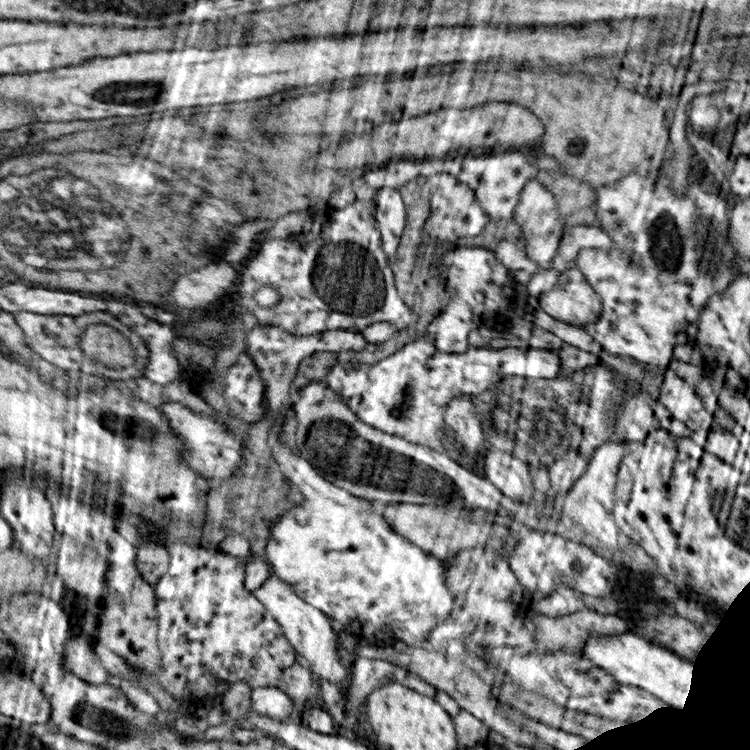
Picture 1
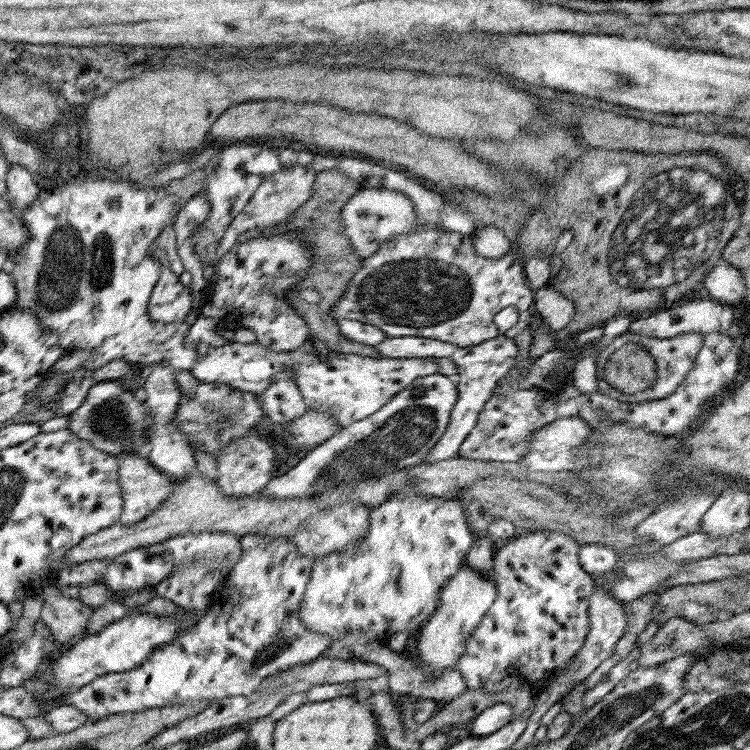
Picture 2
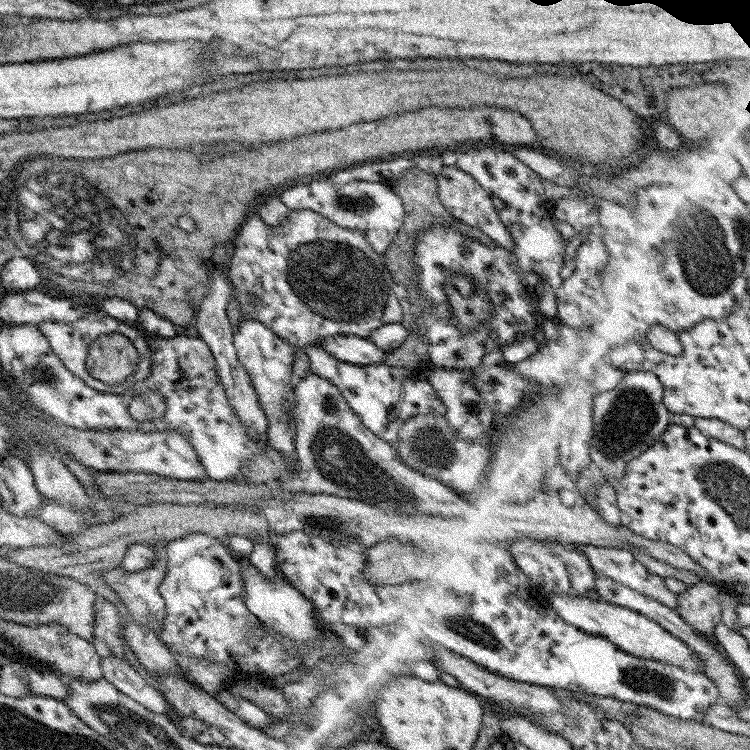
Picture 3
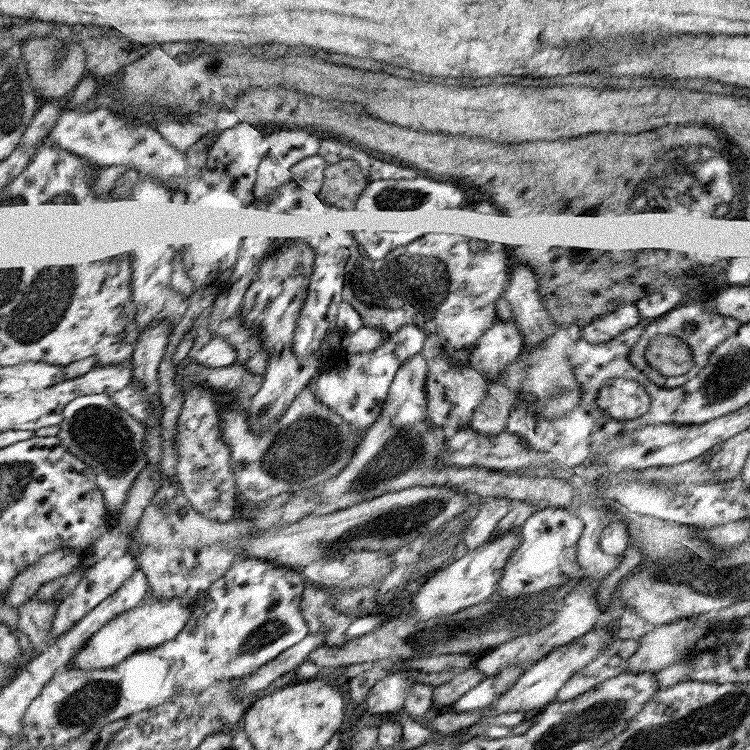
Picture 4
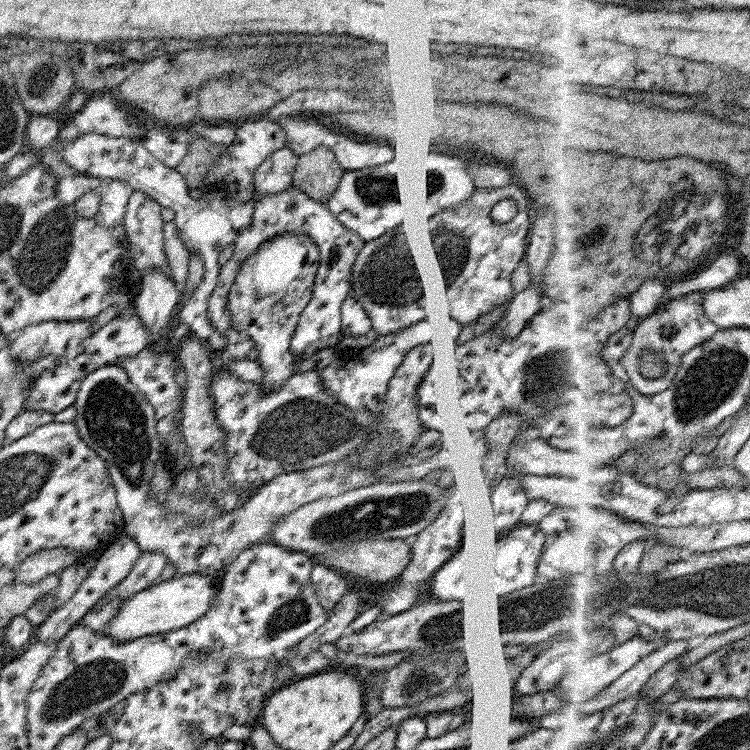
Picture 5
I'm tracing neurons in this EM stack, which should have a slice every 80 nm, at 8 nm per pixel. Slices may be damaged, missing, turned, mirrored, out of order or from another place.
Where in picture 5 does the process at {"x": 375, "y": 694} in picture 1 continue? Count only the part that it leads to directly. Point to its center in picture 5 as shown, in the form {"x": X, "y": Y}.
{"x": 304, "y": 719}

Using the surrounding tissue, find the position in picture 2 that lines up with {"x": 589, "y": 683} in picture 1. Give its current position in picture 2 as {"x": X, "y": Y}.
{"x": 156, "y": 673}

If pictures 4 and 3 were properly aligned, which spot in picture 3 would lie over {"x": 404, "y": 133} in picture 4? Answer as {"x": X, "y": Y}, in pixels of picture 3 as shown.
{"x": 355, "y": 128}

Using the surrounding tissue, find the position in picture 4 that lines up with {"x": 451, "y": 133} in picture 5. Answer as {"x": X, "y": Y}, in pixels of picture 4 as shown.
{"x": 441, "y": 156}

